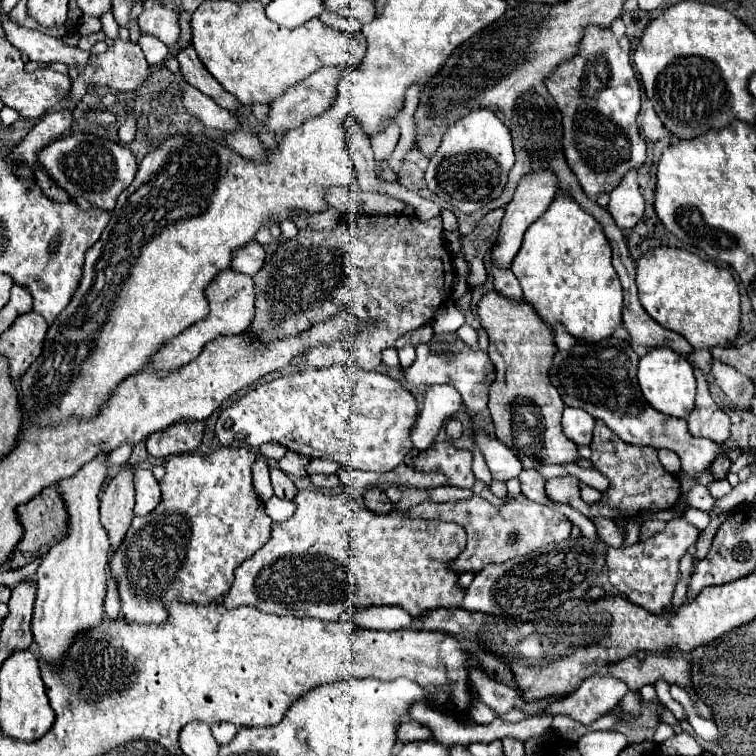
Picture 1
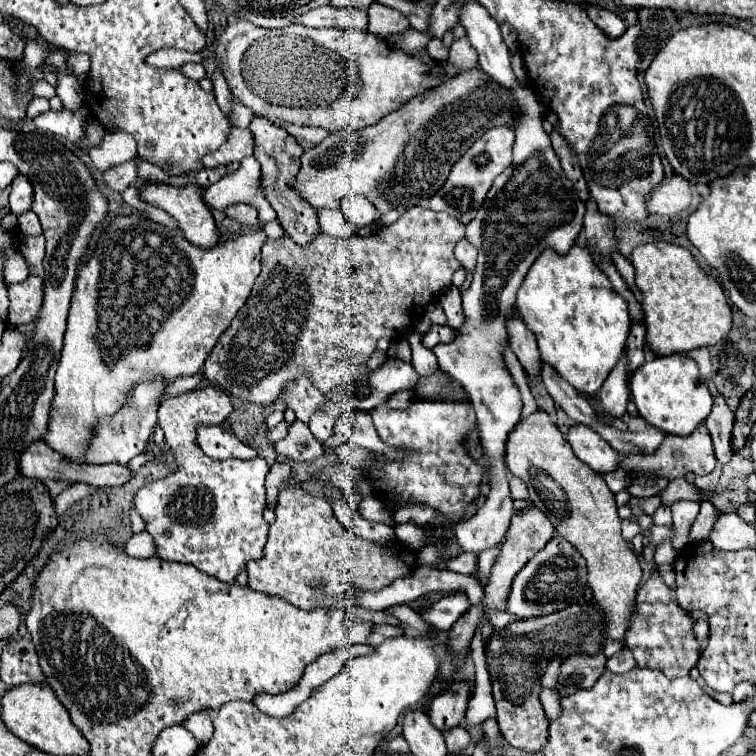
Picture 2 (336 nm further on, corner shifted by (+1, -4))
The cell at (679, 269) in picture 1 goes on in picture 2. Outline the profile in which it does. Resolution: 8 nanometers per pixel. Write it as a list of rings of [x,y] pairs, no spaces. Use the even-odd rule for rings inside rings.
[[[651,242],[637,246],[631,254],[631,262],[635,268],[635,282],[643,292],[643,310],[645,310],[645,328],[647,342],[655,350],[655,354],[673,354],[673,352],[689,352],[701,346],[721,344],[723,338],[731,332],[731,306],[725,300],[723,288],[711,278],[707,272],[699,268],[693,260],[693,254],[681,246],[667,242]]]

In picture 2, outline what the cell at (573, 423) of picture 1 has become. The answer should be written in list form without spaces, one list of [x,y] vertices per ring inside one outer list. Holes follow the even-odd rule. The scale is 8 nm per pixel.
[[[571,426],[567,432],[567,442],[571,444],[575,456],[599,474],[611,472],[619,466],[619,454],[589,426]]]

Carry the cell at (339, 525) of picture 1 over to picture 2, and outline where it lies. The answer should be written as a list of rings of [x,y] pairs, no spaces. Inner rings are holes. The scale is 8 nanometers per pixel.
[[[287,480],[285,486],[279,488],[279,500],[275,506],[277,520],[269,526],[269,538],[263,550],[263,558],[247,562],[249,574],[249,588],[257,592],[265,592],[269,596],[279,596],[303,610],[317,610],[317,608],[335,608],[343,604],[343,600],[351,600],[355,592],[379,592],[381,588],[393,584],[397,578],[407,578],[411,570],[417,566],[415,552],[399,540],[389,544],[377,544],[373,540],[361,538],[349,532],[333,514],[331,504],[303,486]]]

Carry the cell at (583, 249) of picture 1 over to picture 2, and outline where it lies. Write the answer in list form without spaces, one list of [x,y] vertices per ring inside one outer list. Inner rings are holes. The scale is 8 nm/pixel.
[[[573,244],[567,256],[545,250],[517,292],[517,310],[537,338],[541,360],[551,364],[575,390],[597,394],[625,348],[631,320],[627,302],[613,290],[591,252],[579,244]]]

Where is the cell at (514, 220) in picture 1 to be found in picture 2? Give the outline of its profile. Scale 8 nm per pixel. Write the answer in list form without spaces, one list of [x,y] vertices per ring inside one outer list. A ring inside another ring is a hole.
[[[513,312],[513,316],[509,316],[509,318],[505,318],[505,322],[507,322],[509,346],[515,352],[515,356],[519,358],[521,366],[527,370],[529,376],[539,374],[541,356],[539,356],[539,350],[537,350],[535,334],[525,326],[525,322],[521,320],[521,316],[517,312]]]

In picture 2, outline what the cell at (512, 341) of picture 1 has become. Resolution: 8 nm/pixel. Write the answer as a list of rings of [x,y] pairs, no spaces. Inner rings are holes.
[[[537,410],[531,416],[527,416],[525,420],[521,420],[509,434],[507,438],[507,468],[513,476],[521,478],[527,488],[529,488],[529,500],[533,500],[547,516],[549,520],[555,524],[555,530],[573,546],[577,546],[577,550],[583,554],[583,558],[587,560],[587,570],[589,570],[589,586],[593,588],[593,600],[595,604],[605,612],[607,618],[607,638],[619,640],[623,642],[625,630],[629,626],[629,610],[633,610],[633,602],[635,602],[635,592],[641,580],[641,566],[637,562],[637,556],[633,554],[633,550],[629,548],[629,544],[623,540],[621,536],[621,518],[617,516],[617,506],[615,506],[615,494],[607,488],[605,480],[589,470],[589,466],[585,466],[585,462],[581,462],[569,442],[565,440],[563,432],[559,430],[557,424],[553,424],[551,416],[545,410]]]

